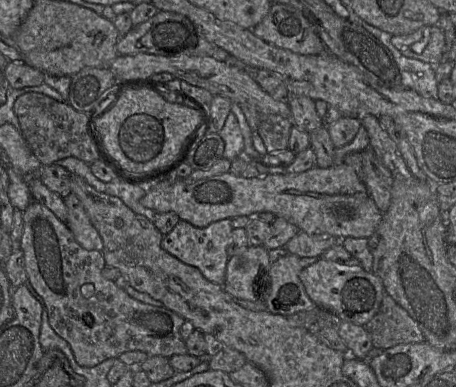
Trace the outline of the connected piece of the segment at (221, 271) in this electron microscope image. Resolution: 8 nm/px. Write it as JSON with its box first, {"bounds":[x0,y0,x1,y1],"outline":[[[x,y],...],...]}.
{"bounds":[161,218,233,286],"outline":[[[229,218],[213,222],[203,228],[195,227],[180,219],[175,227],[163,236],[161,246],[180,261],[198,268],[207,280],[223,286],[229,259],[227,245],[233,229]]]}

